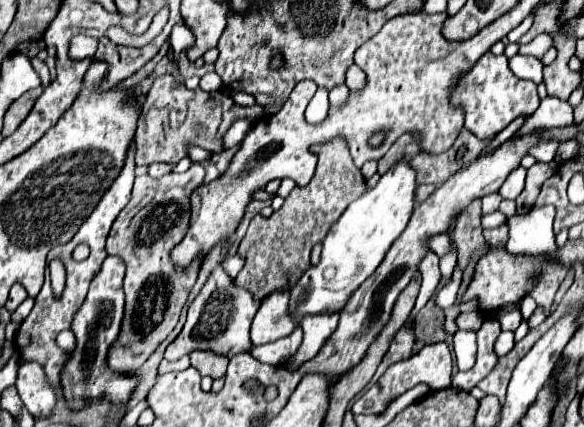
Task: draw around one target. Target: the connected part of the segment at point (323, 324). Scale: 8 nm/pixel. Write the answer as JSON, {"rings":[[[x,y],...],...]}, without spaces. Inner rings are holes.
{"rings":[[[312,315],[312,317],[304,317],[302,319],[302,331],[304,331],[304,339],[300,349],[296,351],[294,357],[290,357],[286,361],[286,369],[296,371],[298,367],[302,367],[306,361],[314,359],[318,355],[318,351],[322,349],[322,345],[326,343],[326,339],[334,333],[338,325],[338,315]]]}

